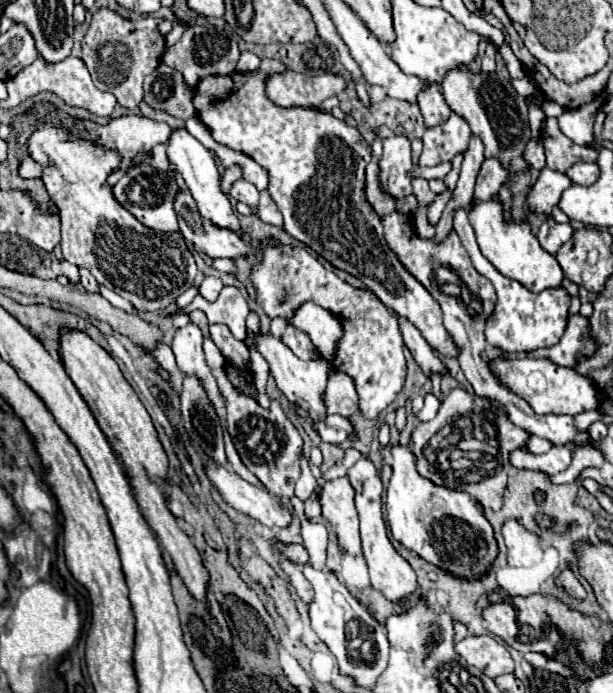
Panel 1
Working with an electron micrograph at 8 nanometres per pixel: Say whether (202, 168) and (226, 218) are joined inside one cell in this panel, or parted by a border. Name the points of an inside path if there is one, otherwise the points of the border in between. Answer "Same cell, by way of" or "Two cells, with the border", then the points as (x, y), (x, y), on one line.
Same cell, by way of (210, 195)

